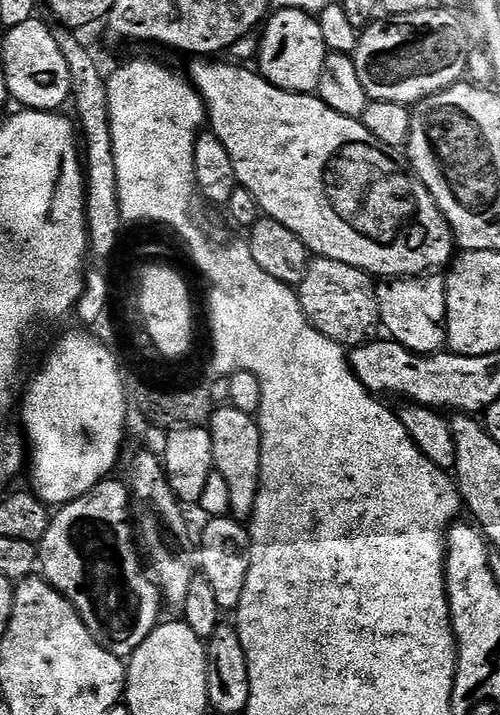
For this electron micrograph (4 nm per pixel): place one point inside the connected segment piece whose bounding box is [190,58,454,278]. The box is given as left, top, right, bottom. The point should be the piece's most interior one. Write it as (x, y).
(322, 174)

